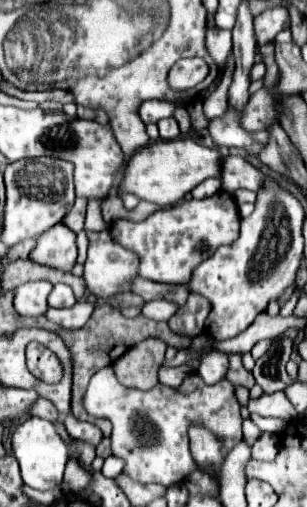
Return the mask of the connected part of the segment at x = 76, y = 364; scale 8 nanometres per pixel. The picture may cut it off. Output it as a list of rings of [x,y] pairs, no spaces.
[[[96,308],[94,314],[90,316],[88,324],[78,328],[78,330],[66,330],[62,328],[60,332],[56,332],[64,342],[66,342],[66,348],[70,350],[72,354],[72,414],[78,418],[78,420],[84,420],[84,422],[94,422],[102,434],[108,438],[110,436],[110,422],[108,420],[96,420],[92,416],[88,416],[82,408],[82,394],[88,386],[88,380],[102,368],[114,364],[120,356],[126,354],[126,350],[130,350],[132,346],[136,346],[138,342],[146,340],[146,338],[160,338],[162,342],[166,342],[168,346],[174,346],[174,348],[188,348],[192,344],[192,338],[190,336],[182,336],[182,334],[176,334],[170,330],[168,322],[156,322],[156,320],[150,320],[146,316],[138,316],[134,320],[128,320],[124,318],[118,310],[114,308]]]

